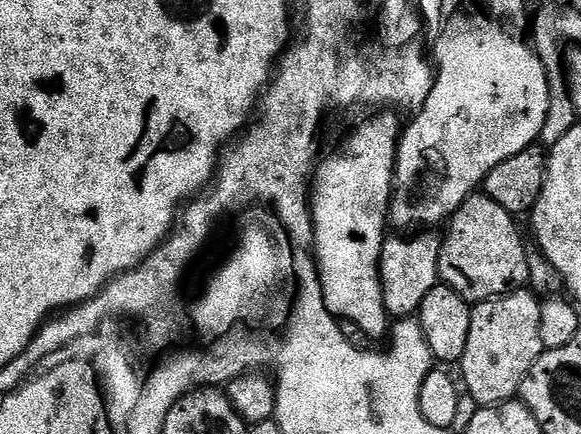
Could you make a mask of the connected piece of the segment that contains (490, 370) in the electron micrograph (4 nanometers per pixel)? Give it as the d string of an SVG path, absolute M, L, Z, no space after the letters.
M515 290L508 296L498 296L494 300L483 300L481 304L471 307L471 325L468 326L468 346L464 346L464 354L460 361L464 392L471 396L478 404L497 406L513 401L522 391L522 383L532 370L536 358L543 354L540 342L540 310L542 309L539 297L529 290Z

